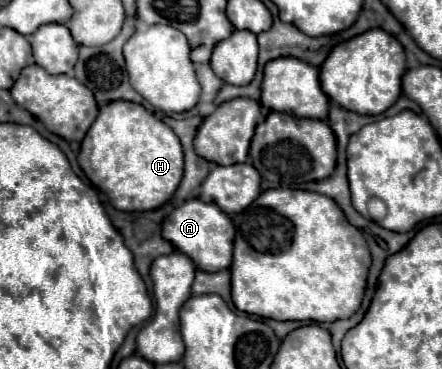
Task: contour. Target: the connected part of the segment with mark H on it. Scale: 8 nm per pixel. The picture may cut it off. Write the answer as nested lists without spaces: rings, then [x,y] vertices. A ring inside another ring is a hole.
[[[115,100],[101,106],[99,116],[95,118],[81,142],[77,162],[85,176],[93,182],[93,186],[107,194],[111,206],[123,212],[143,212],[159,208],[173,196],[183,178],[183,148],[175,132],[165,122],[147,112],[141,104],[127,100]]]

